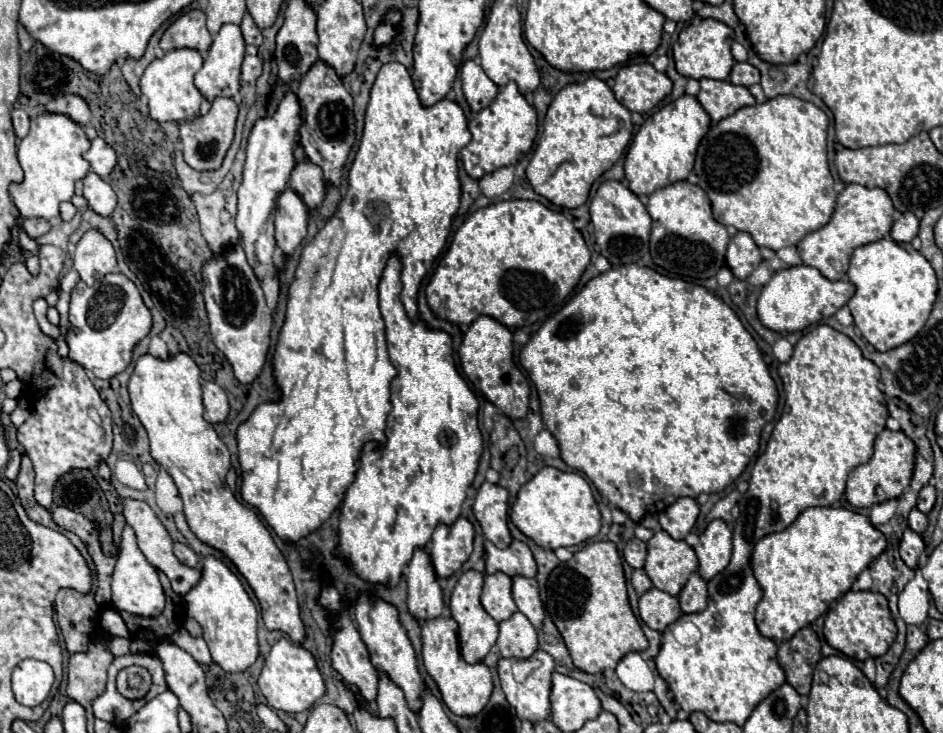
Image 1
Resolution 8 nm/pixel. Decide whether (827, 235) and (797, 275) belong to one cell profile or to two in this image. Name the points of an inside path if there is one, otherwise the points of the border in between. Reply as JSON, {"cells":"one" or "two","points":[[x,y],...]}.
{"cells":"two","points":[[803,263],[806,266],[812,266],[812,268],[817,268],[820,271],[820,274],[822,274],[824,278],[828,278],[828,280],[848,280]]}

